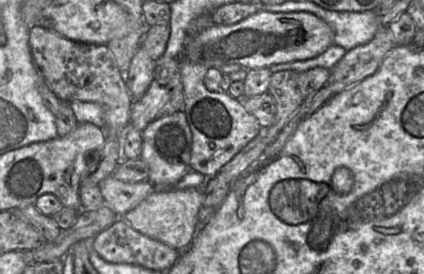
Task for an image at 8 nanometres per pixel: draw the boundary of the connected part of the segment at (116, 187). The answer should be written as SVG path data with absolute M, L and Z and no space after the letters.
M112 175L103 179L98 187L105 200L105 205L121 218L155 192L155 186L149 180L125 183Z

